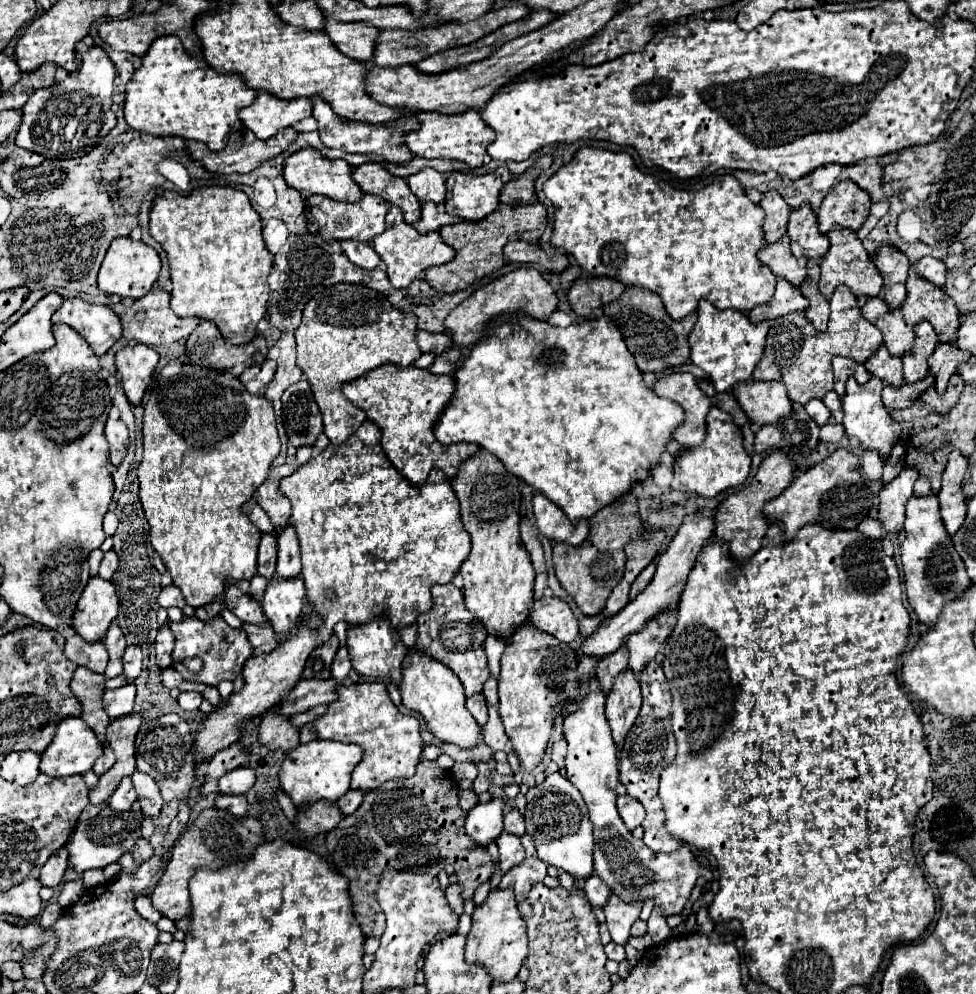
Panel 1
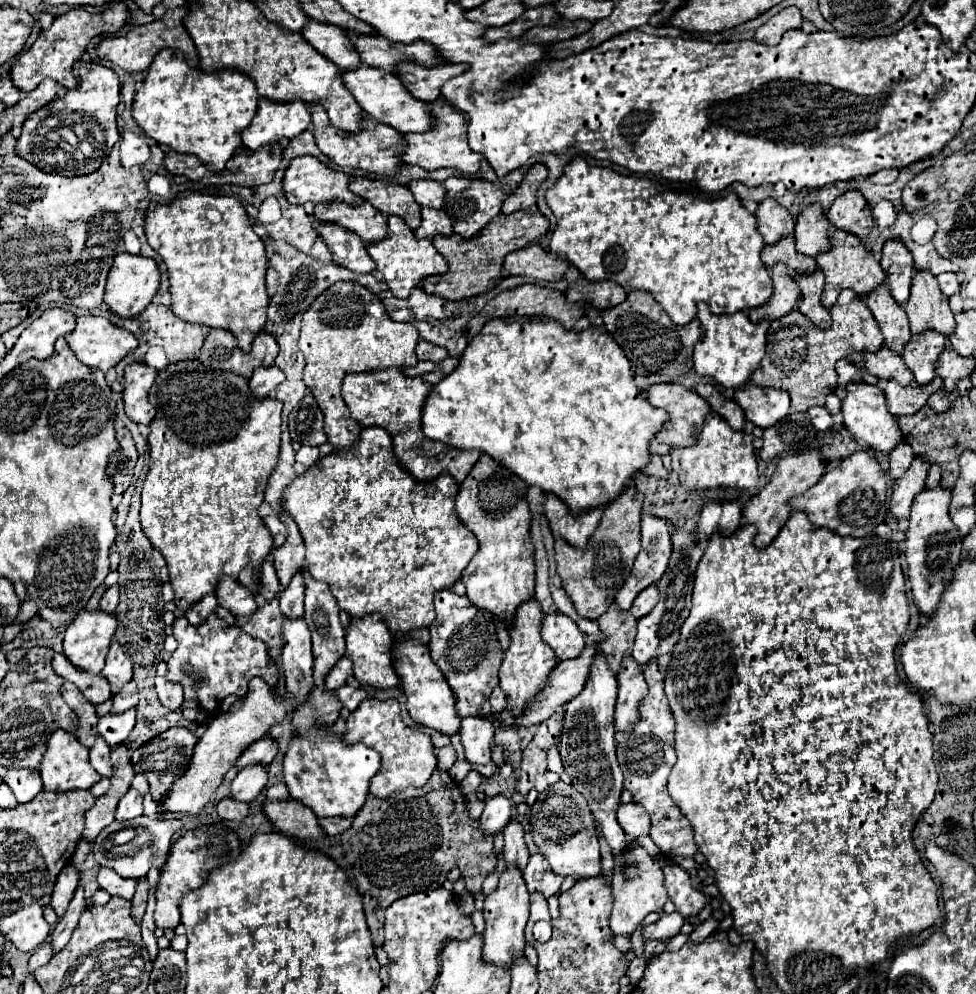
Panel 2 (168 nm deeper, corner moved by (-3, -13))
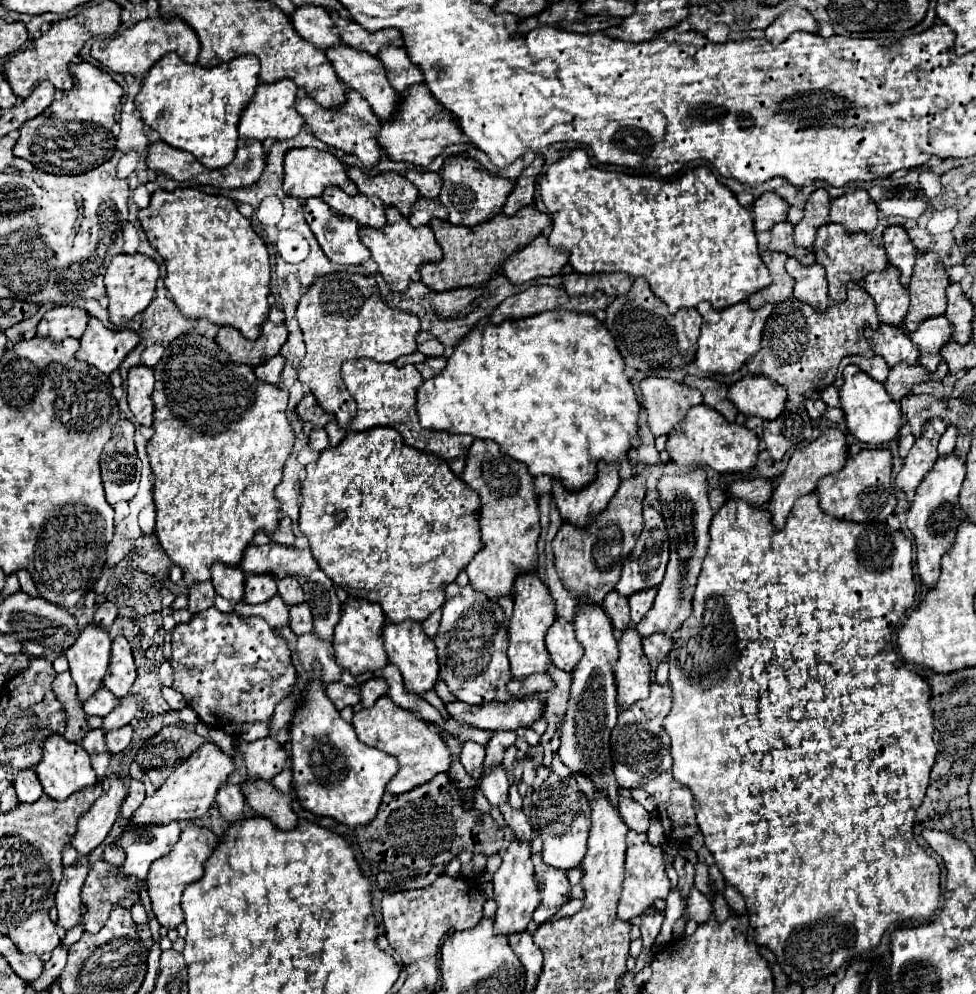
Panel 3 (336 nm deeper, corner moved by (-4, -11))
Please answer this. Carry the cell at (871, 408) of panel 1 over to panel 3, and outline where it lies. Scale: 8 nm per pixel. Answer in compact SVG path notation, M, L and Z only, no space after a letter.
M847 365L843 371L843 387L839 391L841 409L845 411L845 421L849 431L863 443L869 445L881 445L899 435L899 429L903 427L901 409L891 399L891 395L885 391L883 383L871 379L865 371L861 371L857 365Z

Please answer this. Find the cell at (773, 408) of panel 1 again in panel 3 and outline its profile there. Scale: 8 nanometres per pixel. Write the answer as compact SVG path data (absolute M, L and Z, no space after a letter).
M745 375L735 385L731 385L729 399L745 417L777 419L785 407L787 391L769 377Z

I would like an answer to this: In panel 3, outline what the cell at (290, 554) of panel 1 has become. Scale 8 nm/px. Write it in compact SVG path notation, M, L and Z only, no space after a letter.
M307 603L297 605L297 607L289 607L291 609L291 631L299 637L305 633L313 633L313 617L311 617L311 609Z

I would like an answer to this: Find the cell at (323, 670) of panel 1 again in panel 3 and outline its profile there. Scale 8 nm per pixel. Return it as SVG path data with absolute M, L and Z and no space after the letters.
M267 543L267 545L247 545L243 551L243 559L239 563L239 567L243 569L243 573L247 575L273 575L275 579L281 577L299 577L299 583L305 591L307 597L307 605L313 611L313 627L315 627L315 635L321 639L331 639L333 637L333 627L339 621L339 611L341 611L341 603L335 595L335 587L333 581L321 571L321 567L317 565L313 553L309 549L297 549L297 547L285 547L285 545L277 545L277 543Z

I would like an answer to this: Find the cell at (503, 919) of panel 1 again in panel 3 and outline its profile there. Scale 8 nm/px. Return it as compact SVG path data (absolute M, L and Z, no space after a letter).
M513 839L503 855L503 863L493 875L495 885L495 901L497 901L497 915L495 915L495 929L511 935L527 929L527 923L533 919L533 911L541 905L541 891L535 879L535 869L531 863L531 845L527 841Z

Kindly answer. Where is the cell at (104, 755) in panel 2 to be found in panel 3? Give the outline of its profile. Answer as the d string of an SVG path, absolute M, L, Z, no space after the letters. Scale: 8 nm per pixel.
M91 729L79 743L89 755L93 753L105 753L107 747L105 747L105 731L103 729Z

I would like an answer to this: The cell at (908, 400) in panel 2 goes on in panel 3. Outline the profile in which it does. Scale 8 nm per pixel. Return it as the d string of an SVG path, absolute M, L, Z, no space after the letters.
M899 363L899 365L889 369L885 389L889 391L889 395L895 401L901 401L905 395L909 395L909 389L915 383L923 383L923 381L929 381L929 379L931 379L931 373L925 367L921 367L919 363L915 363L915 365Z

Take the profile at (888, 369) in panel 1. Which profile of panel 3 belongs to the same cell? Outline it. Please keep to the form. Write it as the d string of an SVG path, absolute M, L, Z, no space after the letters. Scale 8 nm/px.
M879 323L877 329L865 329L867 339L871 341L871 347L877 355L881 355L889 367L897 363L917 363L919 359L919 349L913 345L909 335L905 333L903 327Z

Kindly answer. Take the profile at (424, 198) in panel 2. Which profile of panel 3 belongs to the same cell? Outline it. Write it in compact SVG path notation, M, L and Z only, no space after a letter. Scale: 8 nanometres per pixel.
M407 171L405 177L419 189L421 195L433 199L439 195L441 187L443 187L443 179L439 173L431 173L431 171Z

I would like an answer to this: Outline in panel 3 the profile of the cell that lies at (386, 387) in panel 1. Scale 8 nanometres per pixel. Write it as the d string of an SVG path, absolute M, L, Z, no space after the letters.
M351 359L341 367L343 381L349 393L357 401L357 415L351 421L353 431L365 431L373 427L393 427L397 429L409 447L433 453L449 463L455 475L461 475L465 467L465 457L473 443L471 435L451 435L445 431L425 431L415 413L415 391L423 383L421 373L413 365L395 367L393 363L377 363L373 359Z

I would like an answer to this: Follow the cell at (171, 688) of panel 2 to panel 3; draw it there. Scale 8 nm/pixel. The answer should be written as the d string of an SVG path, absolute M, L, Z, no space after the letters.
M163 687L163 697L165 697L165 701L169 703L169 707L171 707L173 711L181 711L183 707L187 707L183 695L181 695L179 691L171 689L171 687Z

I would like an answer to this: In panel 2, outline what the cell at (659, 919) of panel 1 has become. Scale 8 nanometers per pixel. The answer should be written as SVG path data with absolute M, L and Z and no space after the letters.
M662 913L658 921L650 923L648 927L644 927L644 937L646 939L658 939L658 941L668 941L670 937L674 937L676 933L680 933L680 927L684 925L684 919L680 917L680 913Z

